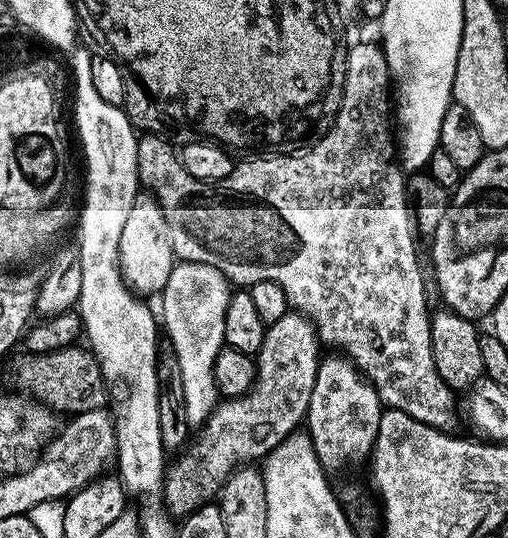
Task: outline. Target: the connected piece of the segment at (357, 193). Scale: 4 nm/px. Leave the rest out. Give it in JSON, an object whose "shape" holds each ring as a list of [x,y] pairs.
{"shape":[[[377,42],[374,43],[354,43],[349,44],[346,53],[346,76],[344,77],[344,85],[342,86],[342,107],[338,110],[338,116],[334,118],[334,123],[330,127],[330,132],[327,135],[318,140],[317,143],[313,144],[311,149],[303,150],[301,153],[274,153],[269,157],[250,157],[247,163],[239,162],[235,166],[234,171],[226,179],[221,179],[218,183],[205,183],[200,181],[196,177],[192,177],[192,173],[188,173],[182,168],[182,161],[179,152],[176,150],[175,144],[171,143],[170,140],[162,138],[160,135],[151,135],[149,133],[143,134],[138,140],[138,182],[149,194],[153,195],[157,199],[160,209],[164,213],[164,221],[168,221],[168,229],[170,230],[170,240],[172,241],[172,249],[174,250],[175,260],[184,263],[203,263],[204,265],[212,265],[212,269],[220,269],[220,273],[224,273],[224,277],[230,280],[231,284],[237,285],[239,288],[249,288],[251,284],[258,282],[274,282],[278,286],[283,287],[283,291],[286,294],[289,306],[293,310],[298,311],[302,315],[307,315],[309,319],[314,323],[314,328],[318,330],[319,340],[323,344],[326,343],[330,346],[330,349],[337,349],[345,358],[349,359],[359,371],[362,372],[363,376],[369,383],[374,384],[376,393],[382,398],[383,404],[389,410],[399,411],[400,413],[408,413],[408,417],[412,417],[416,421],[420,421],[424,425],[429,427],[437,427],[439,431],[449,432],[450,427],[454,423],[454,399],[456,399],[455,392],[450,390],[450,386],[444,381],[444,377],[440,377],[440,373],[436,369],[436,361],[432,357],[432,341],[430,340],[430,317],[431,312],[425,307],[425,293],[424,293],[424,270],[420,264],[418,264],[418,247],[414,244],[416,240],[416,228],[412,222],[412,216],[410,213],[410,204],[406,197],[406,179],[404,178],[404,172],[400,166],[399,160],[396,158],[396,135],[392,130],[392,76],[388,69],[388,61],[386,55],[382,51],[381,46]]]}

